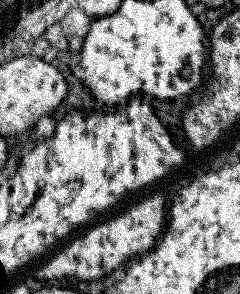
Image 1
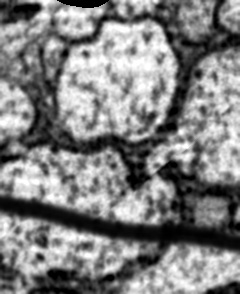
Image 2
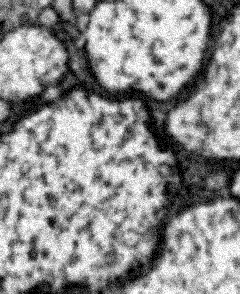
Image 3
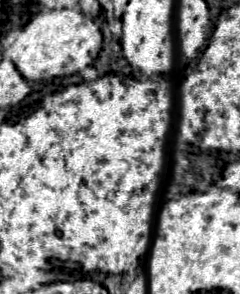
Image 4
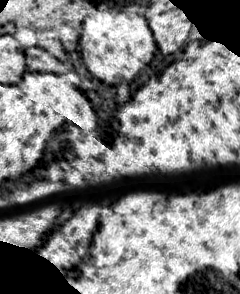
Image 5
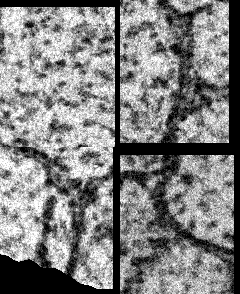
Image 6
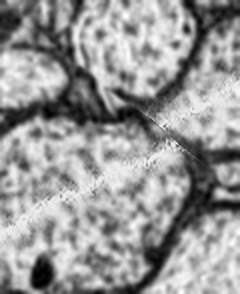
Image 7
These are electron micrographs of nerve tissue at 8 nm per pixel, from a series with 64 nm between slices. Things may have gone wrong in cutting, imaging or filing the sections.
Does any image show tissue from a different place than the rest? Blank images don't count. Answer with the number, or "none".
none

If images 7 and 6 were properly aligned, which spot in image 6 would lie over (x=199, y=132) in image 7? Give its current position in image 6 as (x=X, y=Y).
(x=102, y=208)

